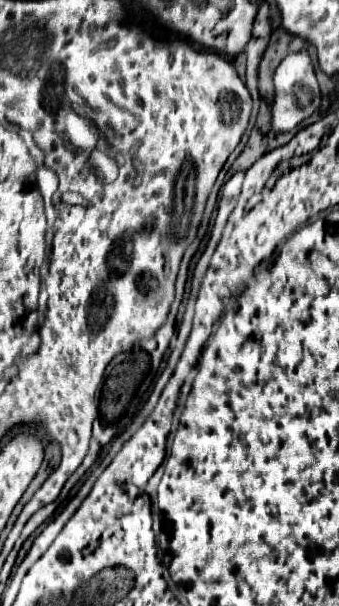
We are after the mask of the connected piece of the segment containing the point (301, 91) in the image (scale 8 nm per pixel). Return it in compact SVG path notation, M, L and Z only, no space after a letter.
M305 50L297 52L297 54L287 54L287 58L275 70L273 86L275 86L275 100L273 100L269 122L271 122L271 130L275 134L291 132L305 118L309 118L321 104L321 92L319 92L319 84L315 78L315 70L313 70L311 58Z

